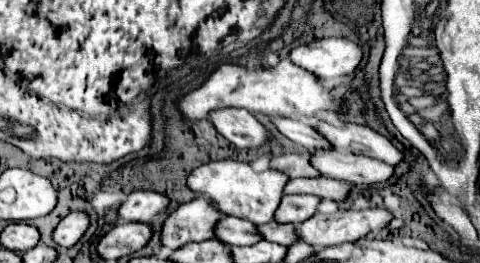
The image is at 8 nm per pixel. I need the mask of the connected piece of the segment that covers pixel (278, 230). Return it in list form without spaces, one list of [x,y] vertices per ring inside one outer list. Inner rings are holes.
[[[278,222],[260,224],[258,234],[264,240],[276,242],[276,244],[282,244],[282,246],[290,246],[298,240],[298,238],[294,238],[294,224],[278,224]]]

